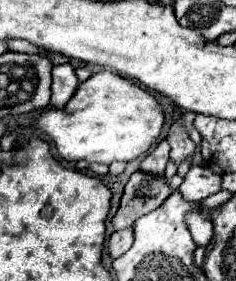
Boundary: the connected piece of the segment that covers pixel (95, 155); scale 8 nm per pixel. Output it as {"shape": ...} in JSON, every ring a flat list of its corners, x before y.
{"shape":[[110,71,94,73,88,81,80,83,74,97,66,105,66,111,50,109,40,115,34,129,44,137,50,137,56,151,66,161,88,163,112,163,132,161,144,155,152,145,160,143,160,133,166,123,164,107,146,89,130,79,124,79]]}

